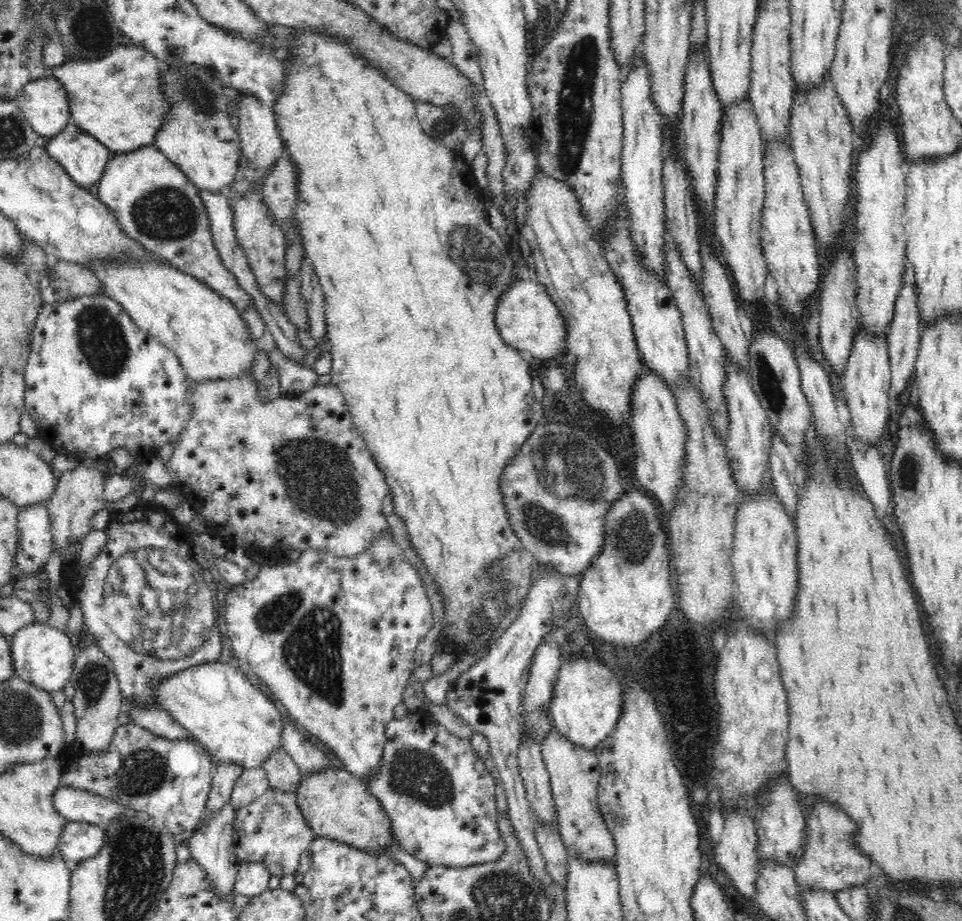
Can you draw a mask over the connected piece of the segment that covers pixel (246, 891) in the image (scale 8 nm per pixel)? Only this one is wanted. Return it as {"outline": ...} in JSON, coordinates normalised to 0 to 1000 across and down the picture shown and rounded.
{"outline":[[[249,936],[248,946],[244,953],[244,969],[254,973],[268,973],[279,966],[279,957],[282,952],[279,941],[271,936]]]}

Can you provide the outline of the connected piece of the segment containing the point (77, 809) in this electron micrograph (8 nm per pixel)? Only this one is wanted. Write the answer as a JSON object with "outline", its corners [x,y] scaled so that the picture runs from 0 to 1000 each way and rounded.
{"outline":[[[64,853],[58,856],[54,872],[60,885],[71,891],[85,893],[104,897],[116,895],[135,877],[108,864],[98,863],[83,856]]]}

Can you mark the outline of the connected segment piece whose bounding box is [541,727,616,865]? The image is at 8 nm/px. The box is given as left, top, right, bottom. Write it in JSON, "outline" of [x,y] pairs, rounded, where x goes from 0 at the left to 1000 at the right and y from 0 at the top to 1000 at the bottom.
{"outline":[[[574,789],[562,806],[562,818],[572,841],[572,855],[578,870],[581,906],[591,928],[601,928],[611,935],[639,936],[638,908],[629,894],[622,876],[624,831],[613,813],[595,807]]]}

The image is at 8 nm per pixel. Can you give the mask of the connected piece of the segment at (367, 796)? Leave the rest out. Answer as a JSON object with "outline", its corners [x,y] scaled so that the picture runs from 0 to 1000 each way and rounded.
{"outline":[[[341,833],[326,840],[317,840],[308,858],[308,874],[328,909],[346,911],[387,925],[402,925],[412,917],[407,909],[407,894],[395,870],[385,861],[378,847],[365,841],[358,833]]]}

